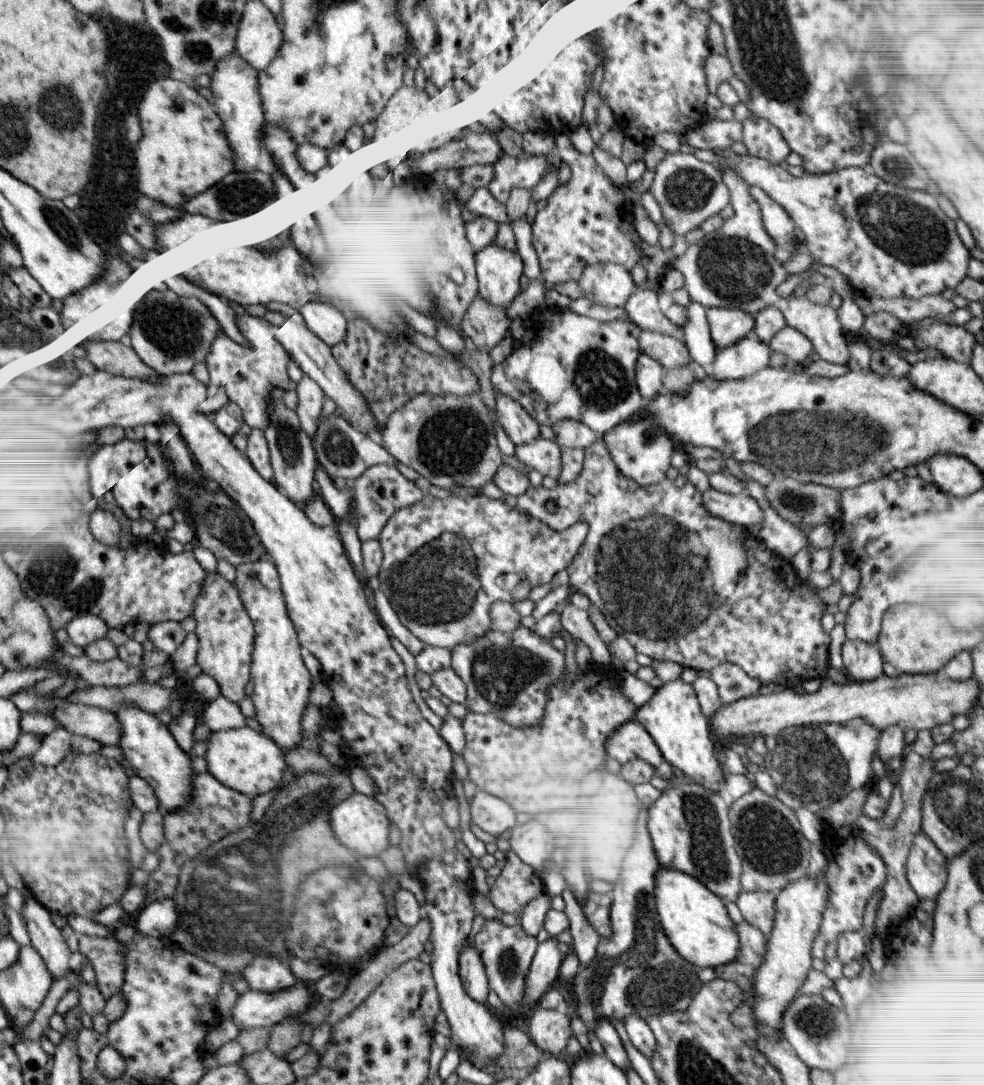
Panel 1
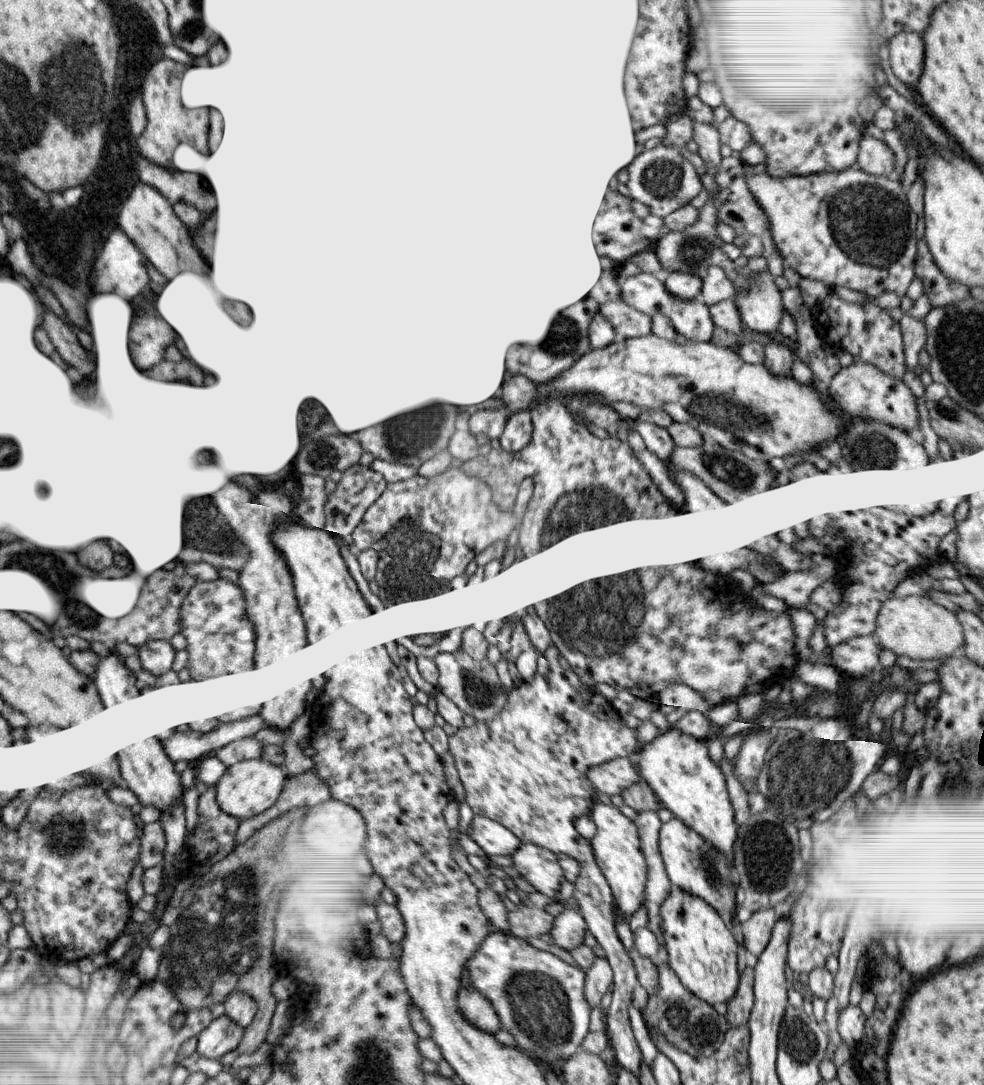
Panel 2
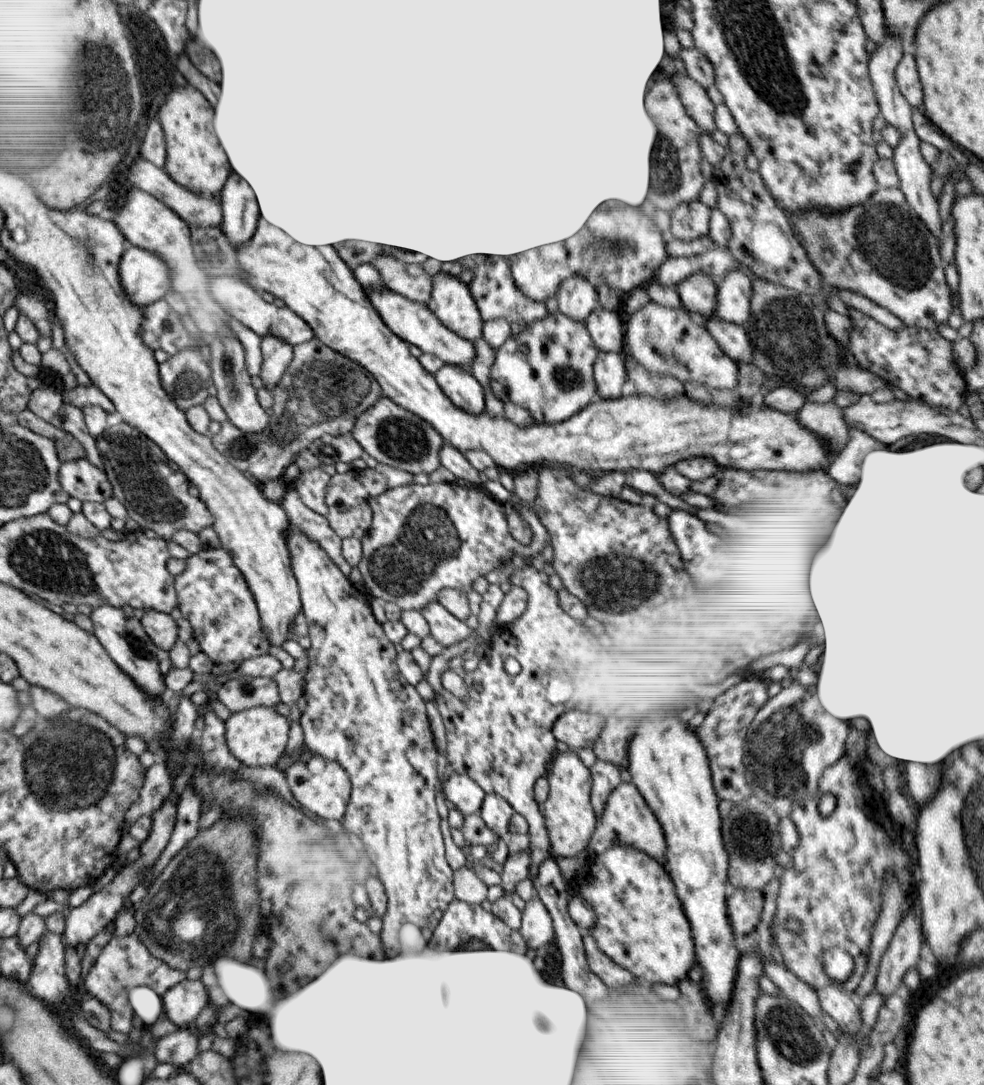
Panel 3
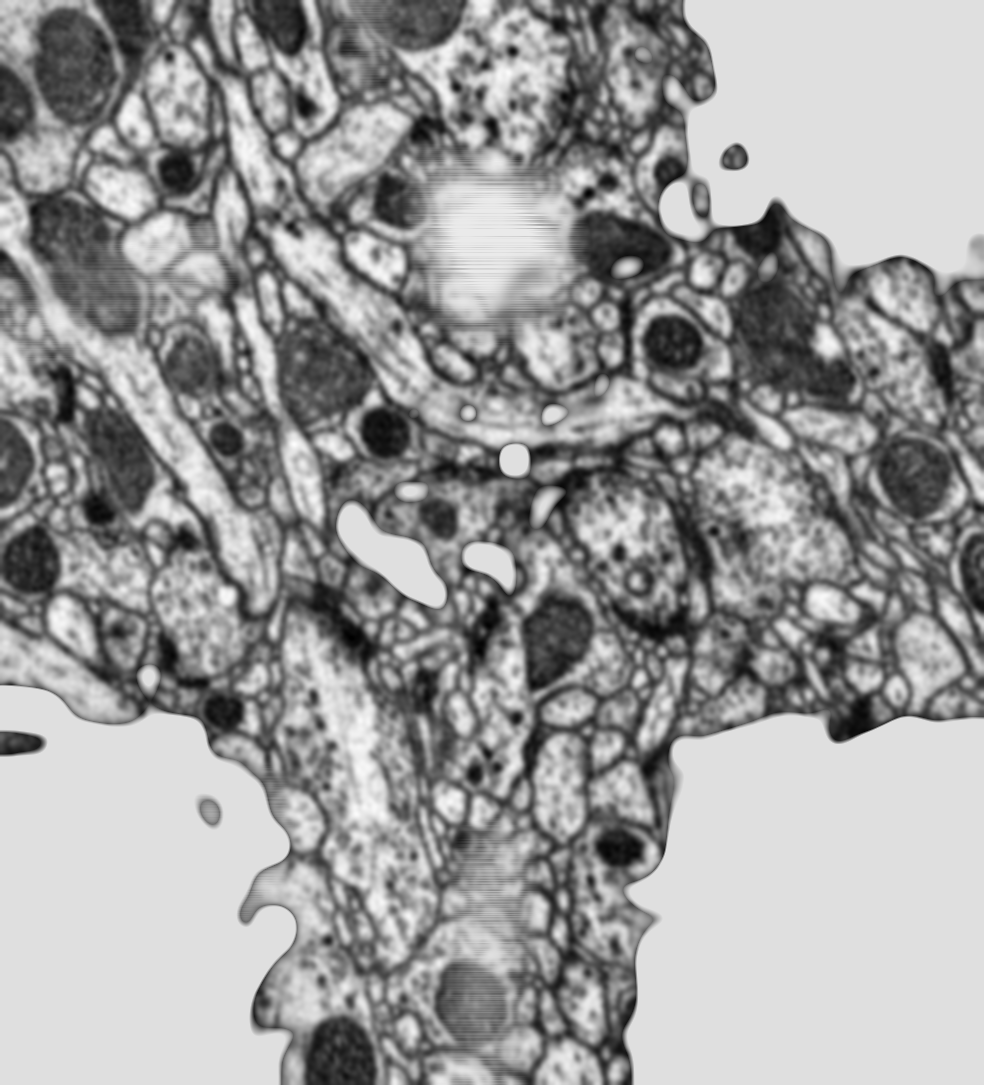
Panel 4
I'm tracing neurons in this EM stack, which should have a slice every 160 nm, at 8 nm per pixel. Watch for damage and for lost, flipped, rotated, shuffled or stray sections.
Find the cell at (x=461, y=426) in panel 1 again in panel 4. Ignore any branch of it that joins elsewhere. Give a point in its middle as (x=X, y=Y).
(x=383, y=433)

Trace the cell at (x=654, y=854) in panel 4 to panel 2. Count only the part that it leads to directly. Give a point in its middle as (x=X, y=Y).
(x=700, y=948)

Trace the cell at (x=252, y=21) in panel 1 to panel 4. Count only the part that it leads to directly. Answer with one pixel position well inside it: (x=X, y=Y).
(x=254, y=56)

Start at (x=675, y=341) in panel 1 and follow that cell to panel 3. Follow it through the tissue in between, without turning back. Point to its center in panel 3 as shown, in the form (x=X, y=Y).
(x=663, y=388)

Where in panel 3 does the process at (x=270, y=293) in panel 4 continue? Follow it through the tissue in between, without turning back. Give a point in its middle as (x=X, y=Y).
(x=277, y=353)

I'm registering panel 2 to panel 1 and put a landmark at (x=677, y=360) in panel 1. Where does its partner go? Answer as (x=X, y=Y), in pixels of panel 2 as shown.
(x=634, y=325)

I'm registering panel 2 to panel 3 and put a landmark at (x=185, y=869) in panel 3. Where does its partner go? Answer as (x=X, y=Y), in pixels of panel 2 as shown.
(x=190, y=923)

